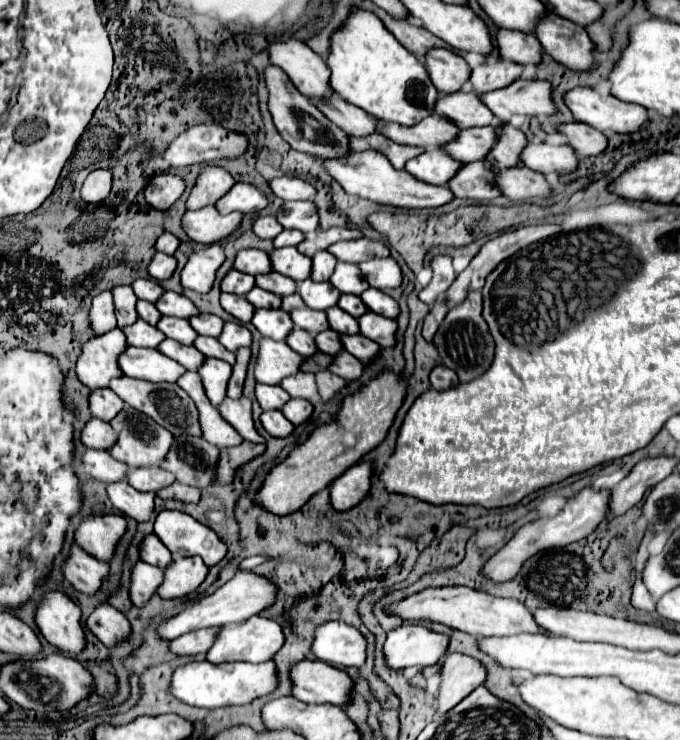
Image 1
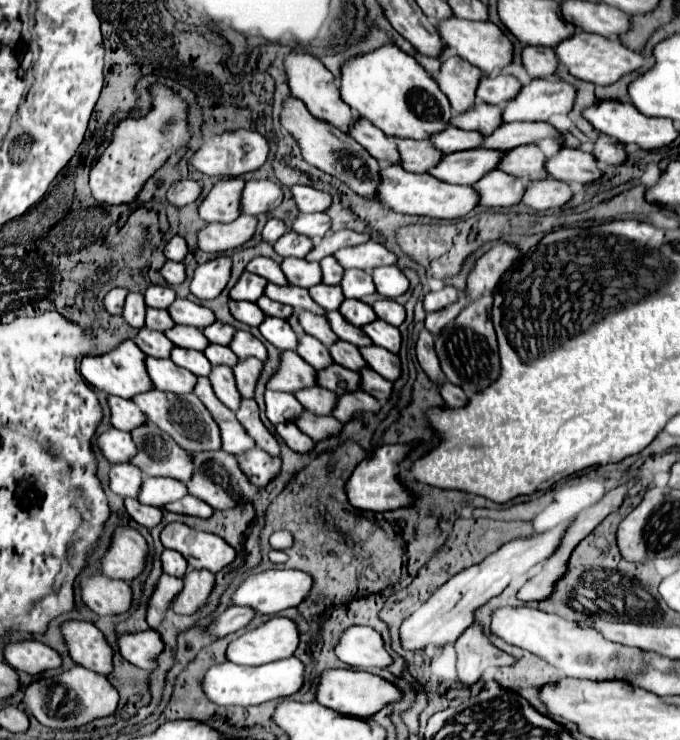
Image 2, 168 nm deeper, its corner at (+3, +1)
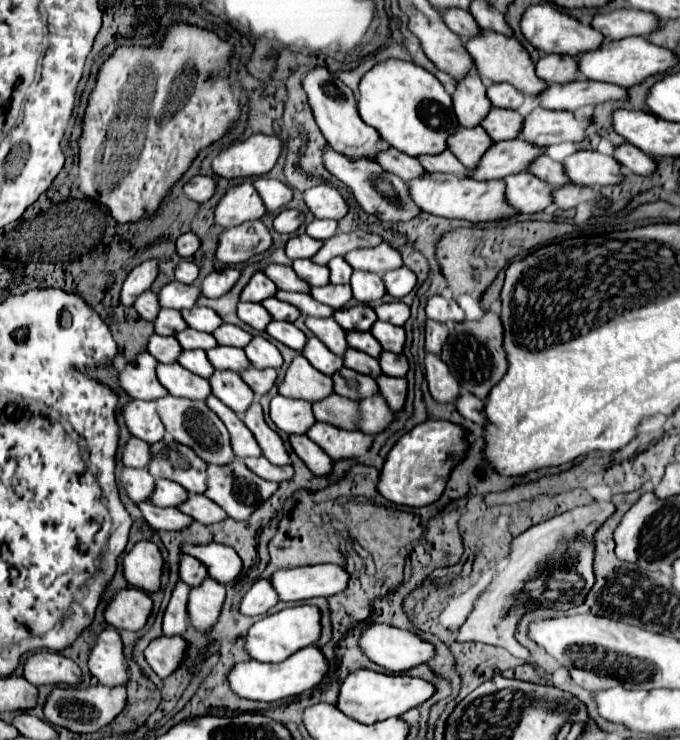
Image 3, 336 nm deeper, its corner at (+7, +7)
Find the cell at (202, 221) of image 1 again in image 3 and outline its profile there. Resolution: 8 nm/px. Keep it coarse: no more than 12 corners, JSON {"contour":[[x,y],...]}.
{"contour":[[260,220],[218,236],[216,258],[240,264],[268,250],[272,236]]}

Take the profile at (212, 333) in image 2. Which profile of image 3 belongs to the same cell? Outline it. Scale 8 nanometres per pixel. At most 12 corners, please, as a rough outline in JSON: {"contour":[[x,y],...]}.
{"contour":[[234,324],[212,332],[218,344],[244,348],[252,338]]}

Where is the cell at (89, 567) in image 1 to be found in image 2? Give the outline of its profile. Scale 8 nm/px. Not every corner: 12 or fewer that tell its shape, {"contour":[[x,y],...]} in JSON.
{"contour":[[98,574],[82,598],[98,616],[130,610],[128,582]]}

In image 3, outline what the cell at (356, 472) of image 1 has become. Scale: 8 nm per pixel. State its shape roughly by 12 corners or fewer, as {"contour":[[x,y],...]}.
{"contour":[[426,420],[388,452],[378,494],[428,506],[464,456],[464,428]]}

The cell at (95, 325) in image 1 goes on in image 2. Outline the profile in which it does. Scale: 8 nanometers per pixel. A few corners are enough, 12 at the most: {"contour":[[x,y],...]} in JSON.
{"contour":[[114,288],[104,298],[110,314],[122,314],[126,288]]}

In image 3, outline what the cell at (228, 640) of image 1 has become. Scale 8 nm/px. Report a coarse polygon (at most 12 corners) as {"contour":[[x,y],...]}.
{"contour":[[284,608],[250,626],[244,650],[280,662],[314,644],[320,612]]}

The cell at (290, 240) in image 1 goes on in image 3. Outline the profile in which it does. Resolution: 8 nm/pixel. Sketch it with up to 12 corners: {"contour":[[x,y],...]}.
{"contour":[[308,234],[286,242],[286,256],[312,258],[322,246]]}

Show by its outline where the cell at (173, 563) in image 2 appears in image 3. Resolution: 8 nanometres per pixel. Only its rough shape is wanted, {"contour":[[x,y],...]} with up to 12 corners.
{"contour":[[188,554],[180,556],[178,574],[188,586],[208,576],[206,566]]}

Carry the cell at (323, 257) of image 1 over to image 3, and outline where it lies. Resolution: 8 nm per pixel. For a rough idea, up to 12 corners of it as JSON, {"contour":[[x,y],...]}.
{"contour":[[344,258],[330,260],[330,282],[348,284],[352,266]]}

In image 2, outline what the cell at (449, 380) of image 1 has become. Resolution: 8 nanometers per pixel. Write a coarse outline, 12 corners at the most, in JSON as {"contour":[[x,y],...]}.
{"contour":[[446,382],[440,394],[448,408],[468,404],[464,390]]}

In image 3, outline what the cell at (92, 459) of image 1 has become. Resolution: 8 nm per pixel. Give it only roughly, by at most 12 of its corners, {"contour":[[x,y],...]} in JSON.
{"contour":[[122,468],[130,500],[144,502],[154,490],[146,468]]}

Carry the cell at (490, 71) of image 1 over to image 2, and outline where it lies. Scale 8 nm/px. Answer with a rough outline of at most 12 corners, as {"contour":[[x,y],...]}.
{"contour":[[508,74],[482,76],[478,100],[504,106],[522,84]]}

